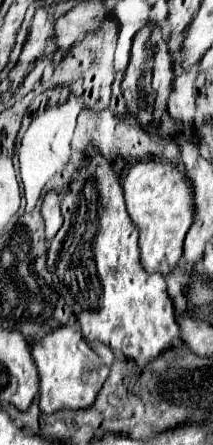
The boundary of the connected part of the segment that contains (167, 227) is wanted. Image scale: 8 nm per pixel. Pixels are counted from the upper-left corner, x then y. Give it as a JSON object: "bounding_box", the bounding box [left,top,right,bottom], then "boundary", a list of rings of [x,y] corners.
{"bounding_box":[124,159,196,275],"boundary":[[[140,159],[132,163],[126,171],[124,199],[126,211],[140,233],[140,251],[146,271],[168,275],[182,257],[184,237],[190,231],[196,217],[194,189],[190,185],[186,171],[172,163]]]}

